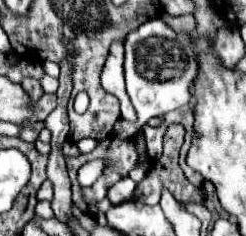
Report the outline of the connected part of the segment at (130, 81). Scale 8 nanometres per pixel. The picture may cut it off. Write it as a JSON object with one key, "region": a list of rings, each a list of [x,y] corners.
{"region":[[[153,18],[147,20],[145,24],[141,24],[141,28],[137,28],[137,32],[131,32],[125,40],[125,84],[127,84],[127,94],[137,110],[138,120],[136,122],[128,122],[119,119],[113,128],[113,135],[120,138],[132,138],[138,130],[145,125],[153,116],[163,116],[171,110],[177,110],[181,106],[187,106],[193,98],[191,94],[191,86],[199,74],[199,60],[195,54],[195,42],[193,36],[189,32],[175,32],[169,24],[165,24],[161,18]]]}

